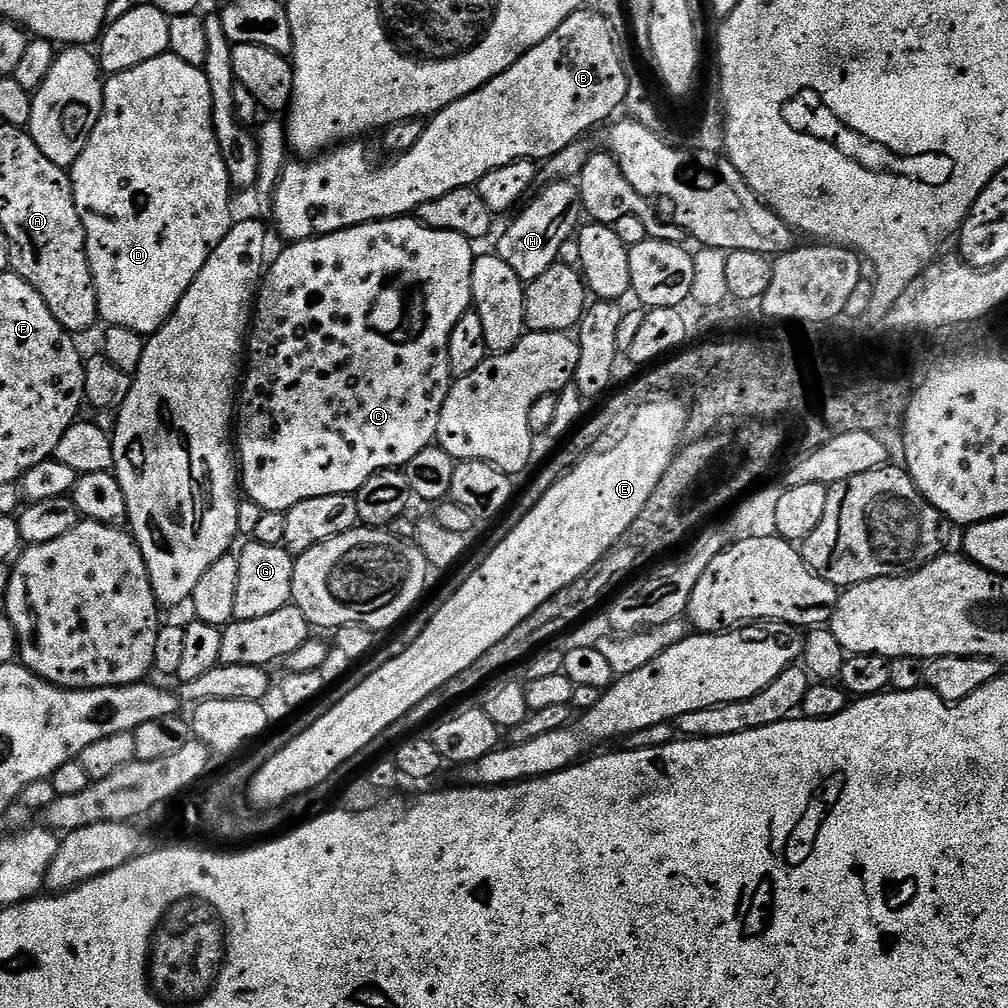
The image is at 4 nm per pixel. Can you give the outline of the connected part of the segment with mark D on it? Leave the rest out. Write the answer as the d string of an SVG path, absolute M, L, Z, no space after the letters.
M166 51L158 58L150 58L150 62L142 62L142 66L134 66L134 70L122 70L111 73L104 80L104 105L102 114L78 158L72 163L70 169L72 178L72 193L74 202L78 206L78 214L82 218L84 237L88 261L92 271L92 281L96 287L98 310L100 320L108 326L126 326L126 330L134 330L142 337L149 337L161 328L174 314L178 302L190 290L194 278L206 266L212 251L226 238L232 229L234 215L232 216L232 179L228 177L226 162L222 158L222 150L218 146L218 138L212 121L212 95L210 82L206 78L203 68L190 66L190 62L182 62L172 51Z

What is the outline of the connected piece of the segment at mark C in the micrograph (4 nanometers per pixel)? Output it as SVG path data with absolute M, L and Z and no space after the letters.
M397 218L395 220L375 220L372 224L359 224L334 234L315 236L312 240L297 240L289 243L276 256L276 261L267 265L254 300L254 323L250 328L250 335L246 340L246 371L242 376L242 387L238 392L238 468L242 473L242 488L245 488L247 499L258 502L266 512L288 512L298 502L306 502L306 498L318 498L326 494L355 494L368 478L388 469L403 469L405 464L414 458L414 454L422 454L435 441L436 431L440 425L442 406L448 397L448 390L454 383L454 377L448 365L448 339L450 330L454 330L454 322L462 318L464 312L473 307L472 302L472 261L474 259L473 241L466 239L462 234L434 230L421 224L415 218Z

